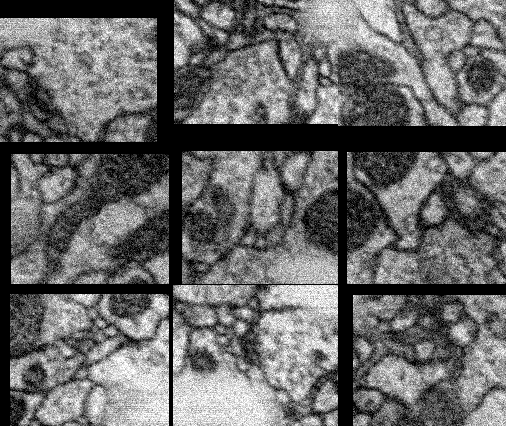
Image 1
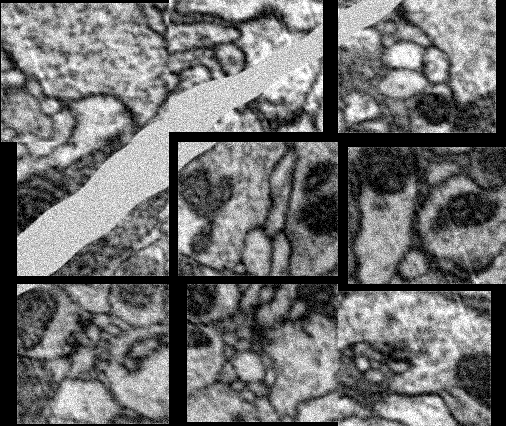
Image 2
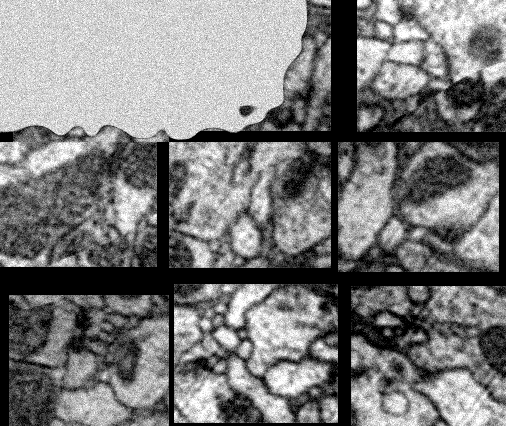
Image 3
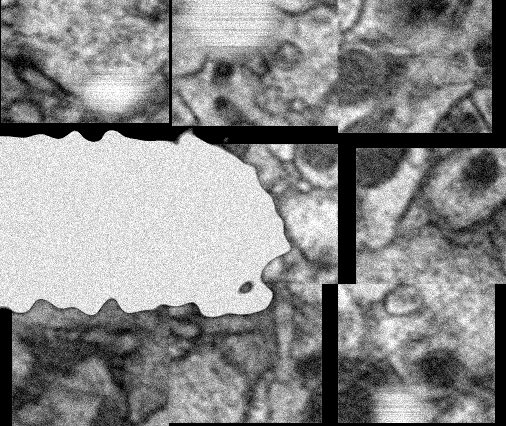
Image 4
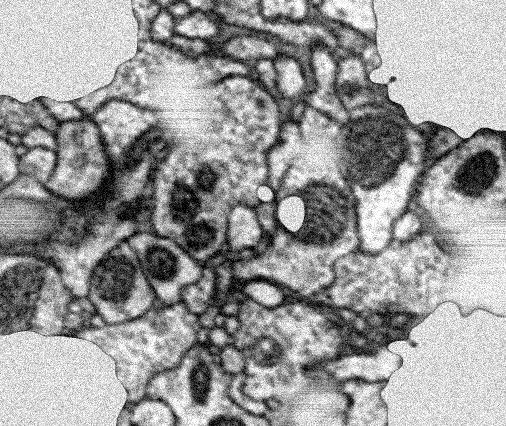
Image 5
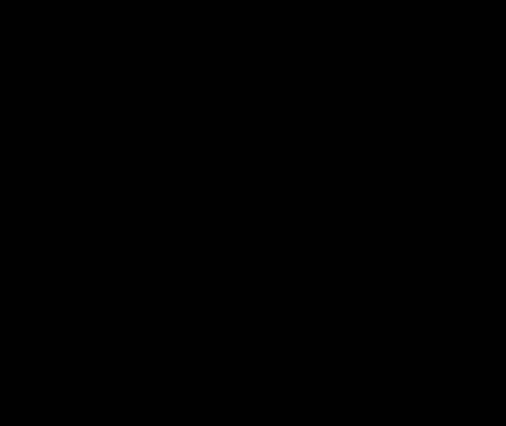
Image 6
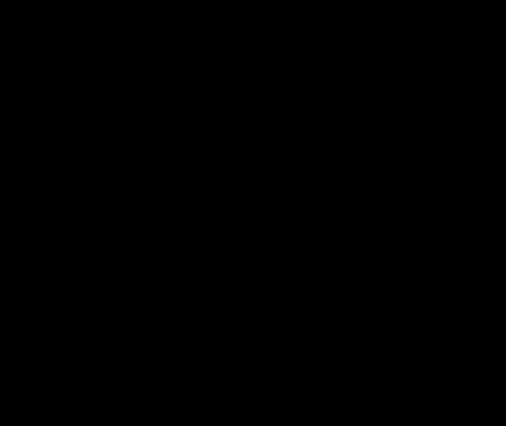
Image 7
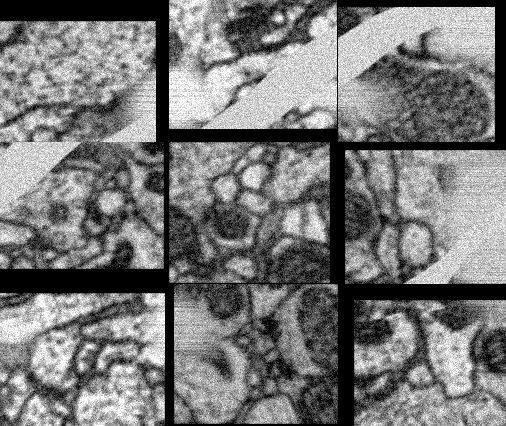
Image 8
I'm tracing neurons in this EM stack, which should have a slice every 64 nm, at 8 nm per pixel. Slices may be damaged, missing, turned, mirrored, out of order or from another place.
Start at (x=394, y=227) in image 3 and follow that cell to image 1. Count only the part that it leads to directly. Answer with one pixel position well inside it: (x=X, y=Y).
(x=434, y=211)

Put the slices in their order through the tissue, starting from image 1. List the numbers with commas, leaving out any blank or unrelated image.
1, 4, 5, 8, 2, 3

